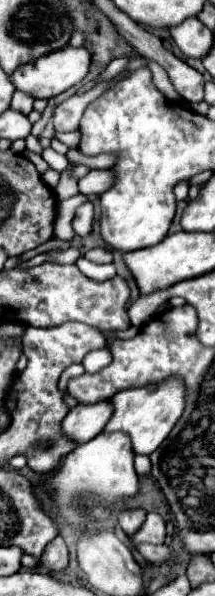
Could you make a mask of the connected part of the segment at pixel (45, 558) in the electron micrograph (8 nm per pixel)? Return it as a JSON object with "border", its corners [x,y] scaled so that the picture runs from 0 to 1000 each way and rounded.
{"border":[[[265,899],[237,913],[219,913],[200,933],[191,933],[191,950],[209,950],[219,956],[293,956],[321,946],[321,923],[302,916],[302,906],[284,899]]]}

